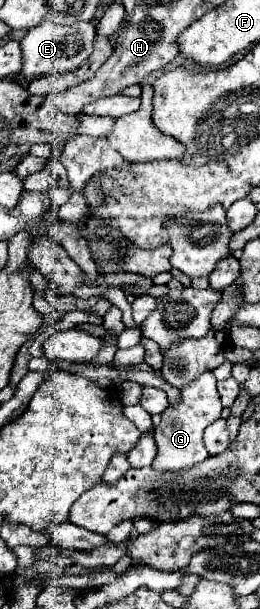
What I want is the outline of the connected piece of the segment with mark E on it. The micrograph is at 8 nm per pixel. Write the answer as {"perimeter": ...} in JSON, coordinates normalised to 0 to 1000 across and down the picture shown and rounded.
{"perimeter":[[[177,34],[177,38],[115,48],[100,54],[100,61],[77,67],[77,77],[85,77],[85,113],[77,113],[77,120],[92,126],[162,126],[162,123],[192,123],[192,120],[285,117],[354,87],[362,64],[369,64],[369,48],[354,38],[308,34],[285,41],[238,44],[238,41]]]}

